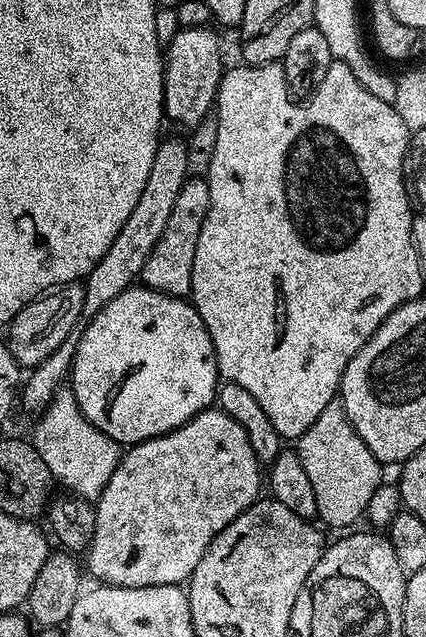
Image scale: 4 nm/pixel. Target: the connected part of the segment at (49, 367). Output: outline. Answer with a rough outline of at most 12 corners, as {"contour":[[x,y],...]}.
{"contour":[[178,137],[159,140],[144,191],[84,278],[72,331],[29,370],[33,415],[67,384],[86,322],[129,289],[172,215],[190,169]]}

